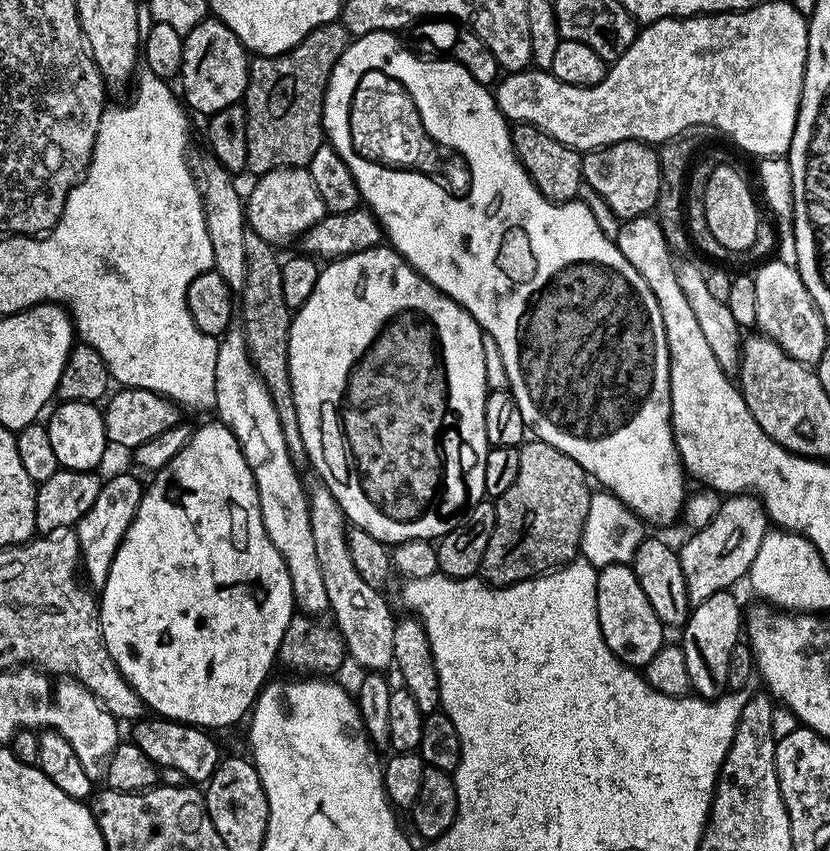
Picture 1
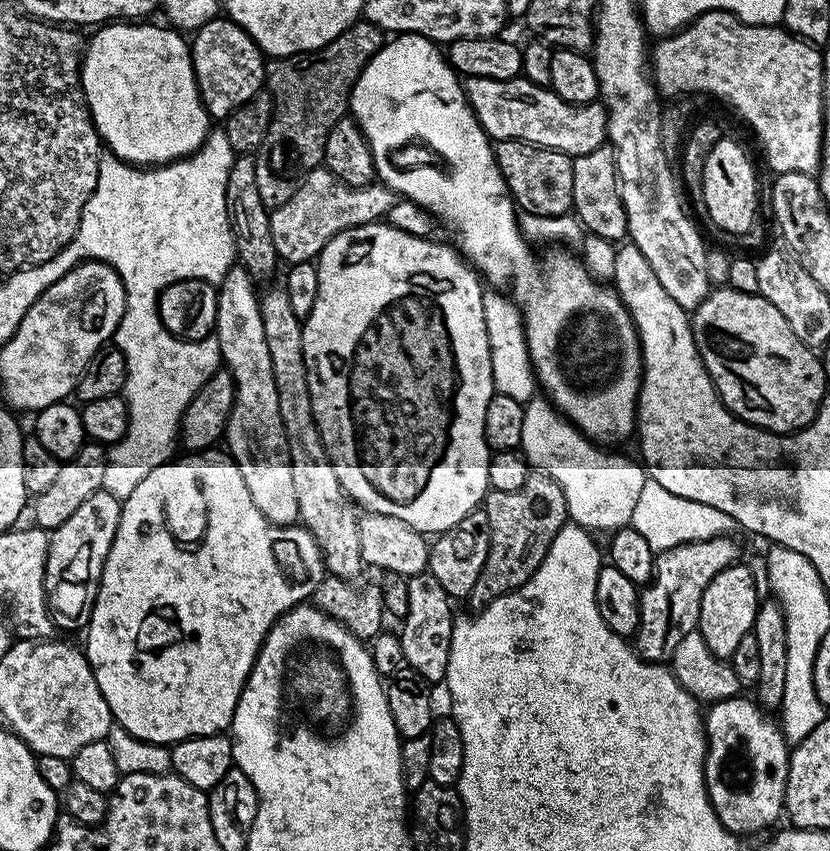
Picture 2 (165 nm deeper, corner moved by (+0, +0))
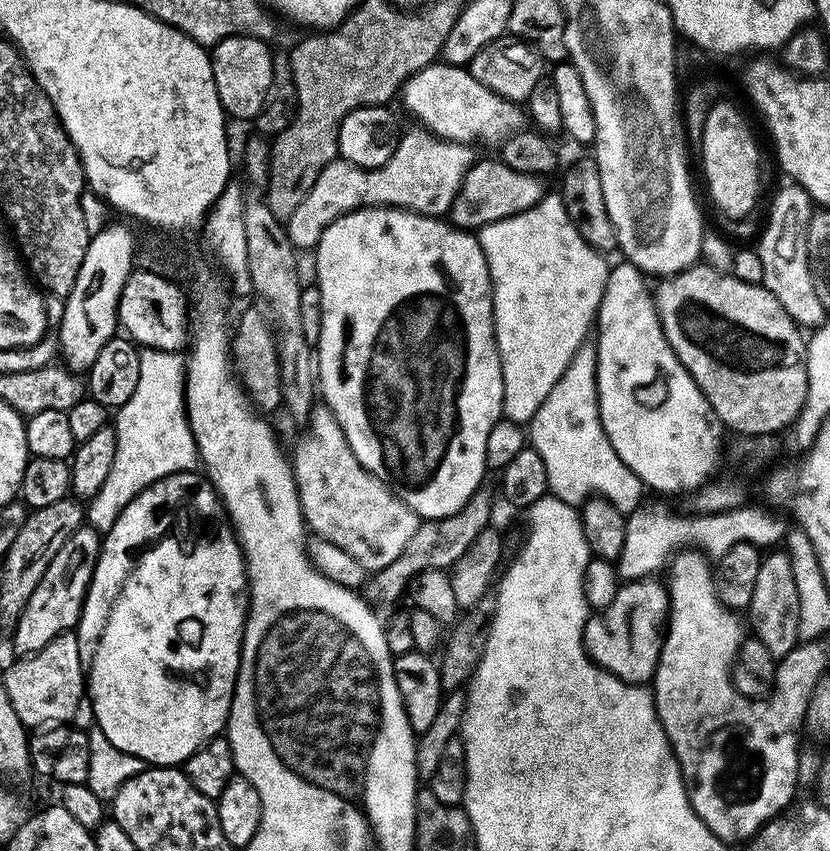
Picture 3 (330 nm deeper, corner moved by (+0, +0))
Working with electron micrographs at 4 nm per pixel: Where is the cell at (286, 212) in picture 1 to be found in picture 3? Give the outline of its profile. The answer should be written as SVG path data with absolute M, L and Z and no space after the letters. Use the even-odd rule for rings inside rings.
M423 126L412 127L416 128L410 129L409 132L407 129L401 135L390 162L386 162L382 166L363 168L337 158L324 167L322 174L318 174L318 178L314 178L314 186L310 186L306 198L302 198L302 203L294 209L294 214L290 214L290 218L286 221L288 241L293 248L297 250L315 249L322 234L334 221L346 214L358 211L359 208L404 208L408 212L417 212L419 216L437 218L447 217L451 213L454 198L460 193L462 178L474 162L473 149L467 144L459 144L453 140L441 140Z

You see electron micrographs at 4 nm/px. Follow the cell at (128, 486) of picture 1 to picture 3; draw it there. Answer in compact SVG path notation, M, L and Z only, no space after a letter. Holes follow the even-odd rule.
M82 526L66 542L62 542L62 550L54 554L54 562L42 574L42 582L38 582L38 590L30 594L30 602L26 602L26 610L11 631L12 648L20 656L31 656L42 650L42 646L50 643L55 636L63 632L71 632L80 622L80 611L84 609L84 599L100 557L102 543L101 533L91 526Z

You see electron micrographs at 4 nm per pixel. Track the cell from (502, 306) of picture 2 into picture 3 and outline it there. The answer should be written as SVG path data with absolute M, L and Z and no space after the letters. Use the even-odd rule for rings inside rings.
M545 194L530 210L490 222L479 229L478 239L492 279L492 319L496 322L496 345L504 379L503 419L527 425L546 401L554 384L562 378L582 342L590 336L610 267L605 253L591 248L578 234L559 195Z

